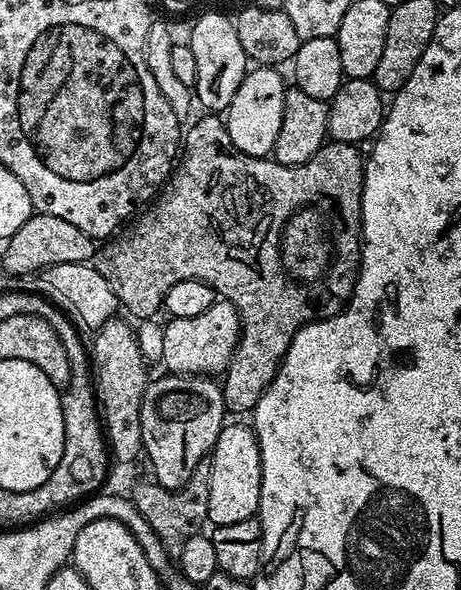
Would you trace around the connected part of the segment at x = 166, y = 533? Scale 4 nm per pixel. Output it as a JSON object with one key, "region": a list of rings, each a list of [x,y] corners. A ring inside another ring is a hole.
{"region":[[[205,460],[194,468],[188,483],[181,490],[167,490],[165,486],[160,486],[155,480],[140,482],[133,490],[130,490],[130,497],[133,504],[146,516],[150,528],[158,534],[158,540],[166,546],[169,554],[179,556],[182,552],[182,544],[190,540],[190,536],[201,533],[208,517],[208,497],[210,496],[210,468],[211,461]]]}

